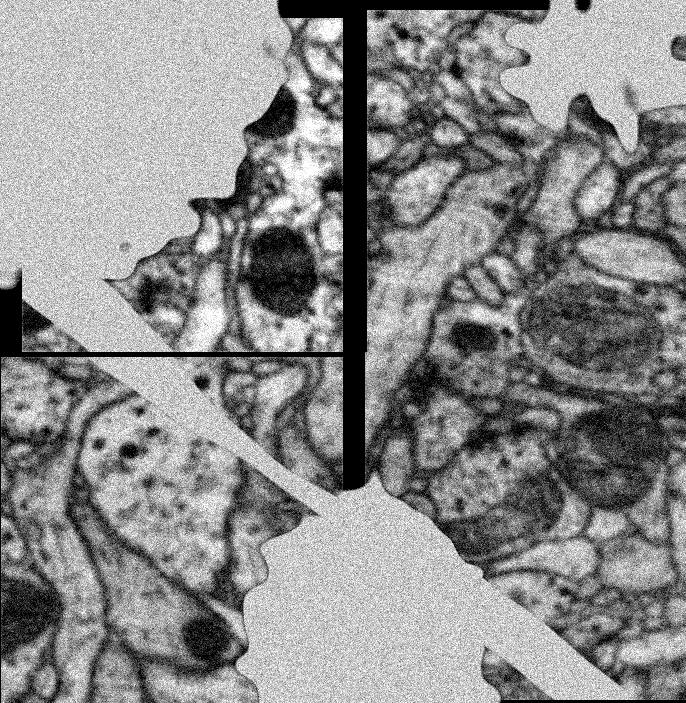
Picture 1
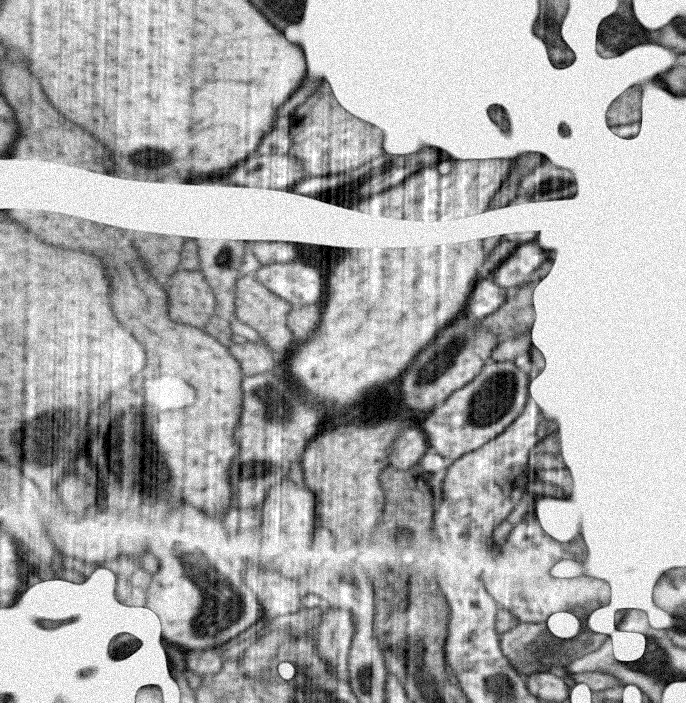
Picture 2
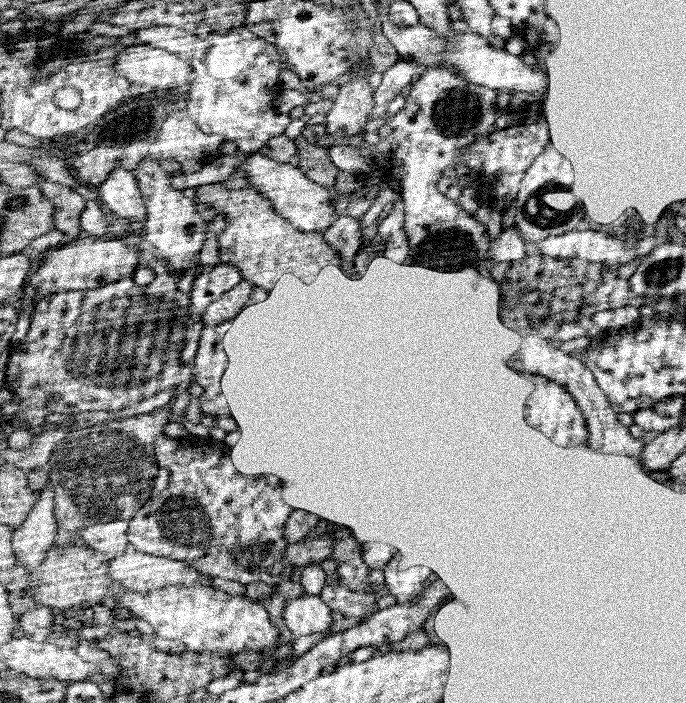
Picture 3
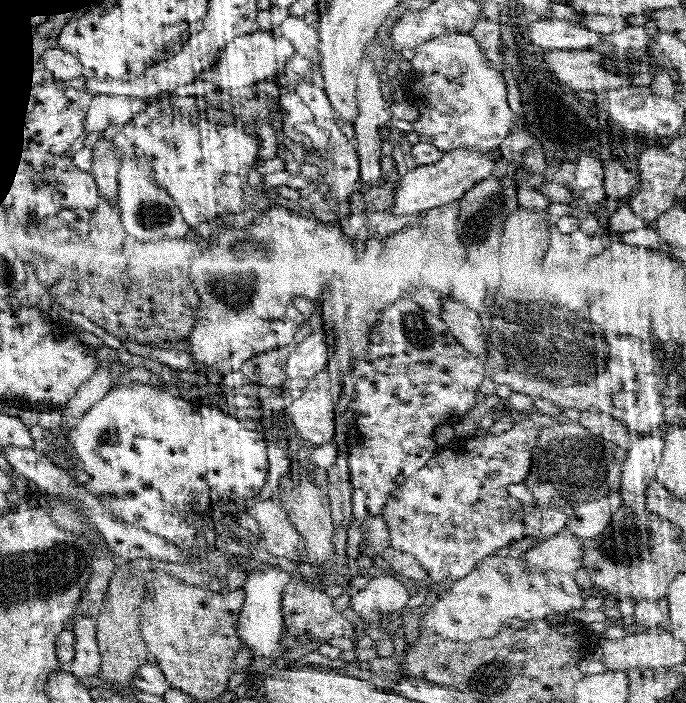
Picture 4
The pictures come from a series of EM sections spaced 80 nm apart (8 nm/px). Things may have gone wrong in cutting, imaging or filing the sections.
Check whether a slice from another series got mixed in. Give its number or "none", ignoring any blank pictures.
2

